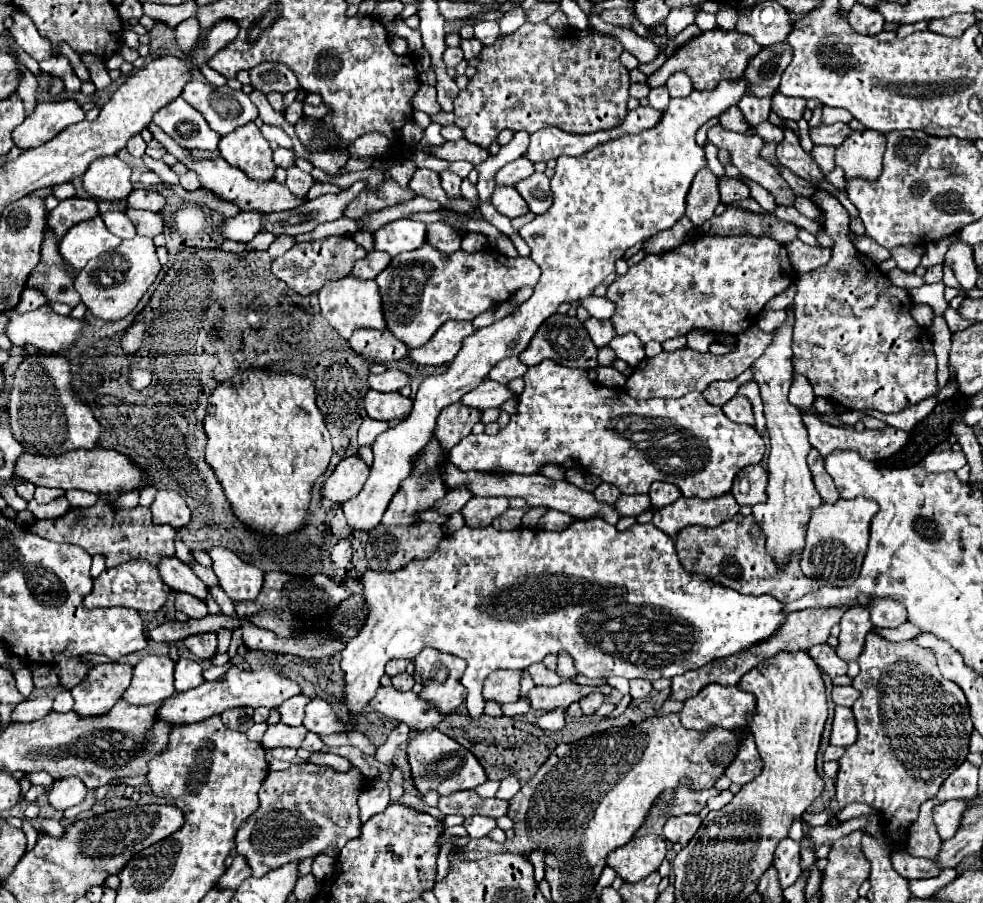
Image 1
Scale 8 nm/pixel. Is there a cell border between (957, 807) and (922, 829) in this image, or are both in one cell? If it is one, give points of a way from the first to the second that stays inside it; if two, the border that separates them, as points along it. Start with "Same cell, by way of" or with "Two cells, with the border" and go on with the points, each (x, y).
Two cells, with the border (942, 801), (941, 804), (934, 807), (933, 817), (936, 831), (938, 831), (938, 835), (940, 835), (940, 839), (943, 842)

